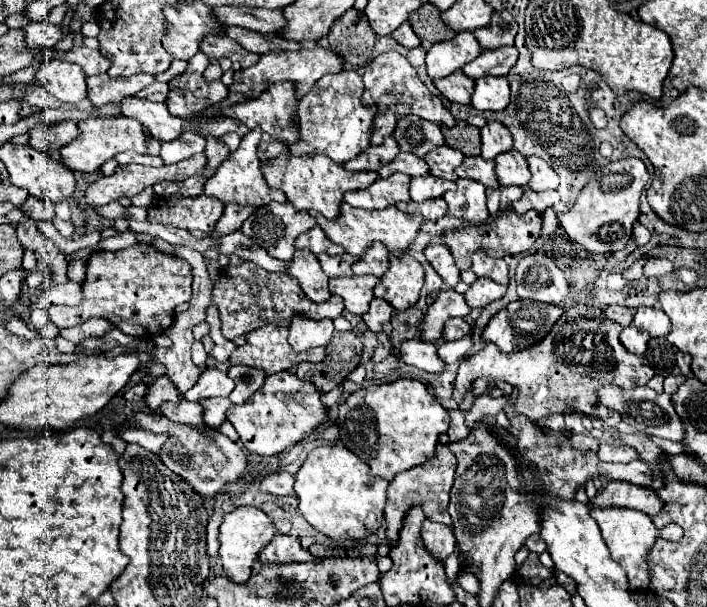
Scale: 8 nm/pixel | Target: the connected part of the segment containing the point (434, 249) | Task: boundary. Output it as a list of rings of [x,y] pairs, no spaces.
[[[433,240],[425,250],[423,250],[425,258],[429,260],[429,264],[433,266],[433,270],[443,278],[443,282],[453,288],[459,282],[459,270],[455,266],[455,260],[449,252],[449,248],[445,244],[441,244],[439,240]]]

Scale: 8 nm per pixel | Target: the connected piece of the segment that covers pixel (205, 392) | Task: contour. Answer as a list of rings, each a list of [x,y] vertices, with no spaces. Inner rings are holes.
[[[209,368],[199,376],[197,384],[183,394],[183,398],[185,400],[203,400],[203,398],[211,398],[211,396],[229,396],[233,388],[235,388],[235,384],[227,376],[227,372],[223,372],[219,368]]]

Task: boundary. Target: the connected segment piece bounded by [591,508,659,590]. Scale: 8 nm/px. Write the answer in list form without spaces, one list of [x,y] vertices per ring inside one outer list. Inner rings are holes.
[[[597,508],[591,512],[591,516],[599,524],[601,536],[611,552],[611,560],[623,566],[623,570],[627,572],[631,588],[645,590],[649,586],[649,568],[647,568],[645,556],[647,556],[647,550],[653,546],[653,540],[657,540],[659,536],[659,530],[653,526],[651,518],[647,514],[641,514],[629,508]]]

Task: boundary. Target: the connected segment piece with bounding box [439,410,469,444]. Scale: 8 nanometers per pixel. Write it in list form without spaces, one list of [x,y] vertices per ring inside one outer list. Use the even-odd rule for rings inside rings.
[[[451,410],[449,414],[451,414],[451,426],[445,434],[441,434],[441,438],[439,438],[441,444],[459,442],[459,440],[469,436],[469,428],[465,426],[465,414],[461,410]]]

